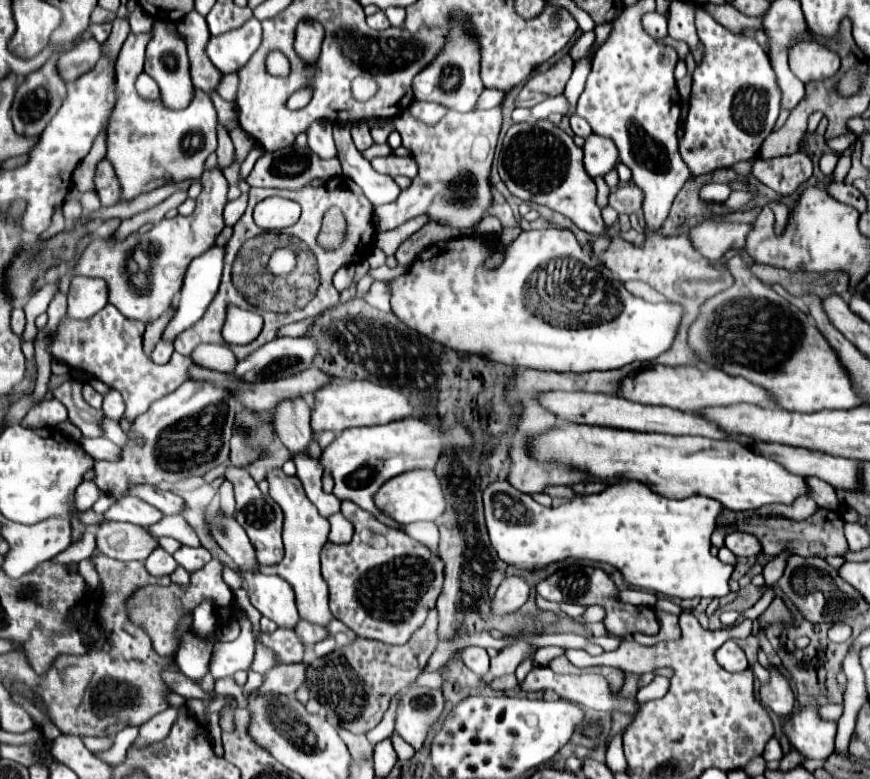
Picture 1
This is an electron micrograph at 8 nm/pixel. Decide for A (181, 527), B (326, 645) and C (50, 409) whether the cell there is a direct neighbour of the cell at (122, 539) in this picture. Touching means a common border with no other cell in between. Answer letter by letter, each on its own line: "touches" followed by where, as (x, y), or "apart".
A: touches (151, 534)
B: apart
C: apart

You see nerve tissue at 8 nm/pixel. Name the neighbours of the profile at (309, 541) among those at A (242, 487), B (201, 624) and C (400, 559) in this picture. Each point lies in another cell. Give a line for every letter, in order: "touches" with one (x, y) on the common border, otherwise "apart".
A: touches (281, 532)
B: apart
C: touches (324, 581)

